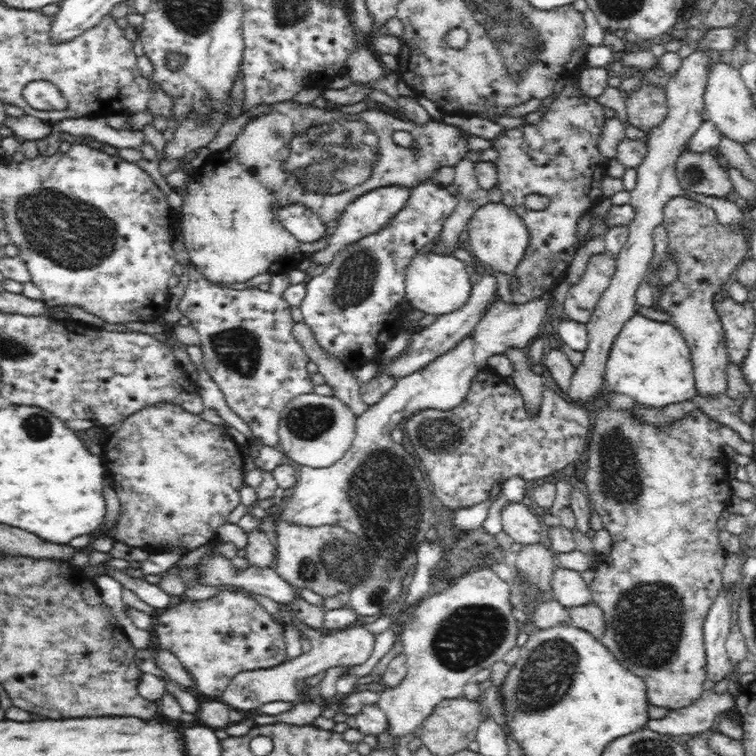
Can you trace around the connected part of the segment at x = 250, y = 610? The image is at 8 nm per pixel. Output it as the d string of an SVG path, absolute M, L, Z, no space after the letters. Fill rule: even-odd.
M218 591L214 596L211 596L205 600L184 600L177 605L168 607L167 609L164 609L164 612L162 612L158 618L156 618L154 632L158 638L158 644L160 644L161 648L175 654L177 658L180 659L181 664L188 674L191 675L192 685L188 685L187 688L192 688L192 692L196 692L196 696L214 696L218 698L226 690L226 687L230 684L230 681L239 673L244 671L272 668L290 660L290 657L286 653L286 642L283 626L273 619L269 612L266 611L262 604L253 596L253 593L248 593L246 591Z

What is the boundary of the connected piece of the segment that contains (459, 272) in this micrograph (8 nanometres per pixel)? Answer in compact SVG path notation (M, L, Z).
M416 253L405 270L405 299L416 310L436 316L445 315L462 308L472 294L472 282L466 271L467 265L454 255Z

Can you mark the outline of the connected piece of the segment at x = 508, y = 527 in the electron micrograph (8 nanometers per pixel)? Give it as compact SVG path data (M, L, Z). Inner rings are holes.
M508 504L502 510L503 532L510 535L514 543L522 545L540 544L542 526L540 519L523 504Z

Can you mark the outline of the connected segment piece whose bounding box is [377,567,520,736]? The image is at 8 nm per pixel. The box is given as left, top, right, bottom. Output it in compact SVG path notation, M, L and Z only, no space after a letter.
M486 567L455 579L447 589L414 606L399 637L407 661L406 676L399 685L378 692L377 705L387 716L389 732L406 736L421 728L441 700L460 697L477 672L504 660L520 632L510 597L510 583Z

